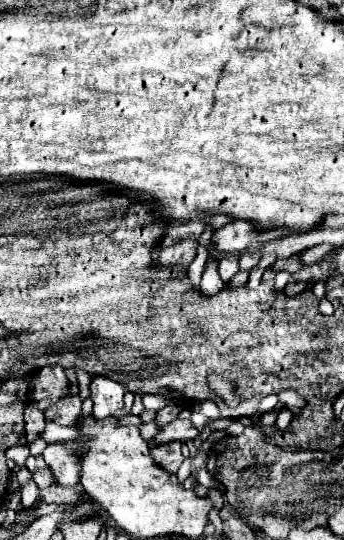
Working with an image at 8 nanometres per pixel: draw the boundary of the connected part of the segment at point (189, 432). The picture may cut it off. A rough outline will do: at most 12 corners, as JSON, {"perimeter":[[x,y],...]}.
{"perimeter":[[173,420],[153,436],[155,446],[193,440],[199,432],[189,420]]}

